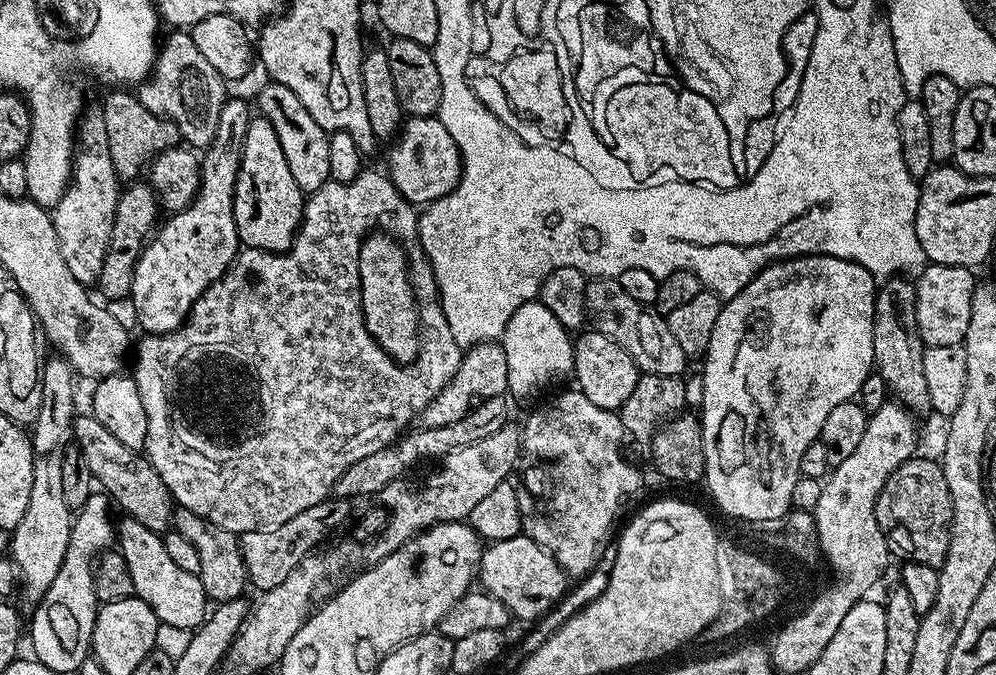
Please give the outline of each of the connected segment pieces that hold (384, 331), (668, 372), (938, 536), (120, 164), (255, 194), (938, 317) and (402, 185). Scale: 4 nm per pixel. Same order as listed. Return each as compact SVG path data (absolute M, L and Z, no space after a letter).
M376 230L364 237L358 254L360 271L360 305L364 325L382 350L393 360L406 365L420 353L422 335L422 308L412 287L412 273L403 243L384 230Z
M589 279L586 286L586 310L591 327L597 332L606 334L606 338L618 342L618 346L622 346L622 350L626 350L626 354L634 358L636 367L641 373L679 377L685 375L684 367L690 364L690 357L682 350L682 346L678 346L678 341L674 337L665 338L662 335L661 325L660 328L656 325L657 317L638 302L634 302L634 298L630 298L630 294L622 290L619 279Z
M922 456L903 463L887 479L875 502L875 518L879 528L893 544L892 552L901 560L918 561L939 569L949 549L949 526L952 503L943 465Z
M112 90L102 101L106 118L106 138L110 142L110 158L114 162L117 177L124 182L132 182L145 171L146 165L157 152L164 152L181 143L178 126L167 116L159 116L146 106L142 106L139 95L128 90Z
M253 115L248 121L244 145L240 148L240 169L232 199L234 226L241 245L267 252L284 252L291 248L300 221L304 219L305 199L305 193L290 175L290 166L286 166L274 126L270 126L265 116Z
M934 263L920 273L915 281L918 330L927 347L963 345L966 326L970 326L970 302L978 283L977 277L972 276L973 269Z
M408 116L403 121L398 135L391 141L392 149L388 152L388 168L386 175L391 180L393 186L400 191L400 196L409 201L413 206L427 206L432 201L442 198L455 190L456 184L460 180L460 151L450 138L450 130L442 126L442 122L435 116Z

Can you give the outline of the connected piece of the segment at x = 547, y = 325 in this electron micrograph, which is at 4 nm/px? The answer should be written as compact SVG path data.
M539 299L526 300L522 306L518 306L518 310L512 311L502 343L506 354L507 395L513 401L532 400L543 392L551 393L561 387L559 384L567 376L569 379L573 375L573 337L569 329L564 328L562 322L558 322L558 318L554 318L554 314L550 314L550 310L546 310L546 306Z

